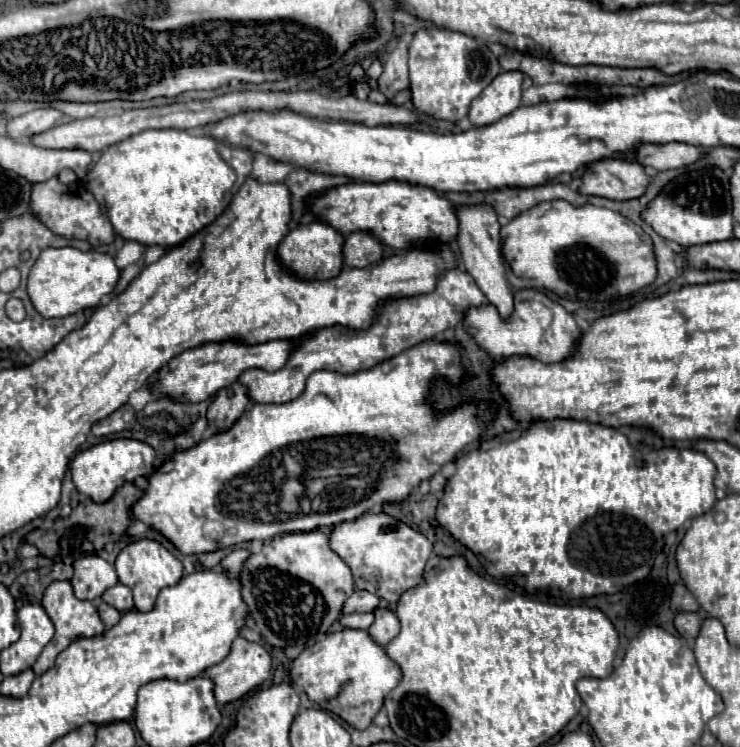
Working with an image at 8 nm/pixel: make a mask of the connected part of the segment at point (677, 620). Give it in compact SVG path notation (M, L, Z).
M676 613L674 617L674 627L684 639L694 639L700 631L700 623L702 623L700 613Z

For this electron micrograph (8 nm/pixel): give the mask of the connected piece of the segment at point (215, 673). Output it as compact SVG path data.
M238 637L232 643L230 655L224 661L220 661L218 665L208 667L204 671L204 675L214 683L214 697L218 701L218 705L224 705L224 703L230 703L230 701L236 701L236 699L244 697L254 687L262 685L270 675L270 663L272 663L272 659L270 659L270 653L266 651L264 645L250 643L244 637Z

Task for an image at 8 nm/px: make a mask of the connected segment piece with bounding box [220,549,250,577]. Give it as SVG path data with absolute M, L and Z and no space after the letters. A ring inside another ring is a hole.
M236 549L232 553L226 555L226 559L220 563L220 567L224 571L228 571L232 577L236 577L236 573L244 567L244 561L250 557L250 551L248 549Z

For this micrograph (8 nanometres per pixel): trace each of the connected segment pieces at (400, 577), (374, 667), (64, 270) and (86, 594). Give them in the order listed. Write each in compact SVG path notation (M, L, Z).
M386 513L364 515L356 521L344 521L344 523L336 525L336 529L330 533L330 545L350 565L350 569L354 573L356 589L366 589L366 591L378 595L380 599L384 599L386 603L396 603L400 599L400 595L414 585L414 579L422 577L424 565L432 553L432 543L422 533L410 529L408 525L404 525L402 521L396 521L394 517L390 517Z
M344 629L328 633L328 637L314 643L314 647L306 647L292 661L288 675L292 683L304 689L310 701L336 713L346 723L364 725L366 729L380 711L384 697L400 683L402 671L366 631Z
M74 247L44 249L28 275L28 295L34 309L46 319L60 319L72 313L96 307L100 299L114 291L120 269L114 259L98 251L80 251Z
M88 555L74 561L74 577L70 579L70 583L78 599L94 601L100 599L108 587L116 585L118 577L114 565L98 555Z

